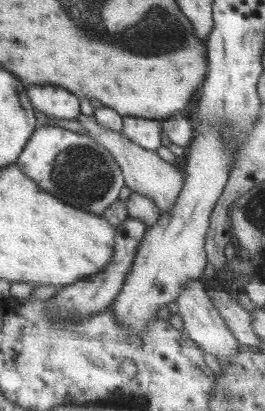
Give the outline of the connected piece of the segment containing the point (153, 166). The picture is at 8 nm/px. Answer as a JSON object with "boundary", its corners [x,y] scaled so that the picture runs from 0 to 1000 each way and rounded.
{"boundary":[[[294,280],[291,294],[317,307],[340,336],[377,345],[400,365],[415,367],[460,416],[472,416],[475,453],[491,462],[574,484],[611,518],[642,518],[679,465],[694,457],[698,423],[672,414],[668,399],[642,399],[615,389],[589,367],[551,365],[475,333],[457,319],[430,319],[408,309],[385,309],[362,285]]]}

